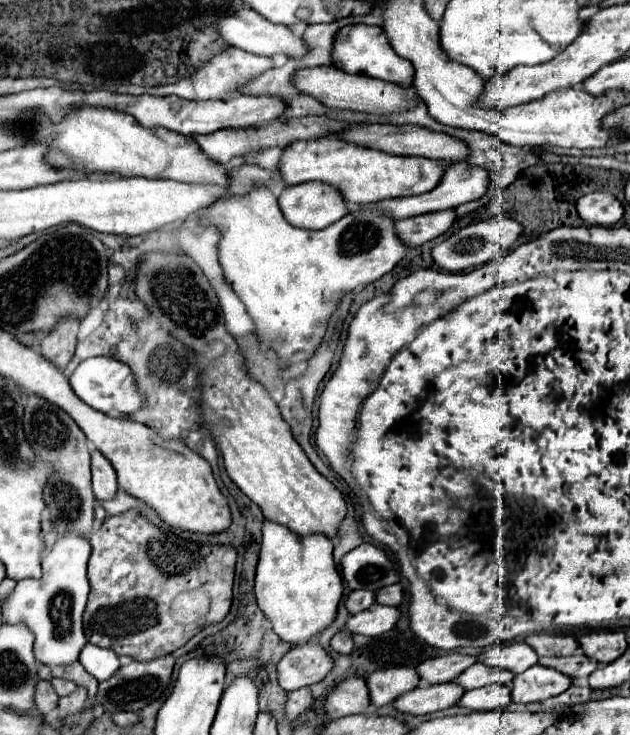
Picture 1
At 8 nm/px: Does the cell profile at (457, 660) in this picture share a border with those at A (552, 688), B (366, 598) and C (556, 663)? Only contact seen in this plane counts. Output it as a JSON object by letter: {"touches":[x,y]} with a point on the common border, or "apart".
{"A":"apart","B":"apart","C":"apart"}

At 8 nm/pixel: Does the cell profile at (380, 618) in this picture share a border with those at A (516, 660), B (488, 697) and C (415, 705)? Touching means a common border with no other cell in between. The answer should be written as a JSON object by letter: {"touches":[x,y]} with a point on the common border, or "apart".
{"A":"apart","B":"apart","C":"apart"}

